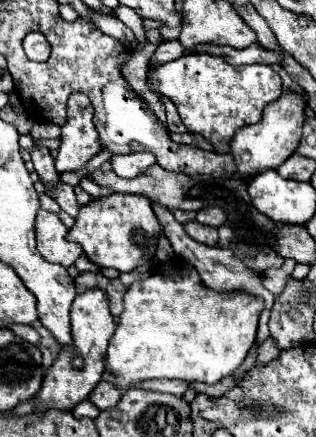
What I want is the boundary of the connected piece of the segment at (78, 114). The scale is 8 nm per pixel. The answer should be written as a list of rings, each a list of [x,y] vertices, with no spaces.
[[[76,92],[68,100],[68,120],[62,126],[60,148],[56,156],[56,170],[76,172],[82,170],[102,148],[92,124],[94,108],[88,96]]]

